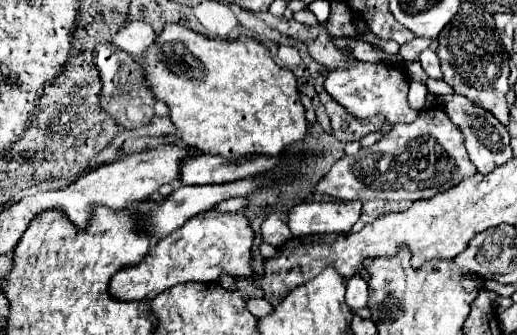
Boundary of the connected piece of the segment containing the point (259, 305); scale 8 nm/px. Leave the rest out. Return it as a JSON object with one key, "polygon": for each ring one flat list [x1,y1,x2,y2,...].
{"polygon":[[251,299,247,307,255,317,267,317,273,311,273,305,267,299]]}

